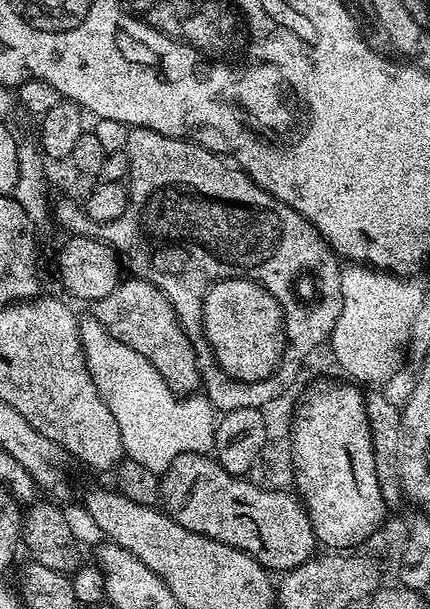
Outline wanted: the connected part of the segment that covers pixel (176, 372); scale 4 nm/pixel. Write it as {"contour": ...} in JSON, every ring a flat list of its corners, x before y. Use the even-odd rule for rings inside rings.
{"contour":[[137,277,123,278,112,293,94,301,92,309,92,317,100,321,116,341,124,341,128,349,136,349,140,357,152,361,175,395,186,397,199,390,196,353,188,341,188,333,184,333,168,297,164,297,156,285]]}

